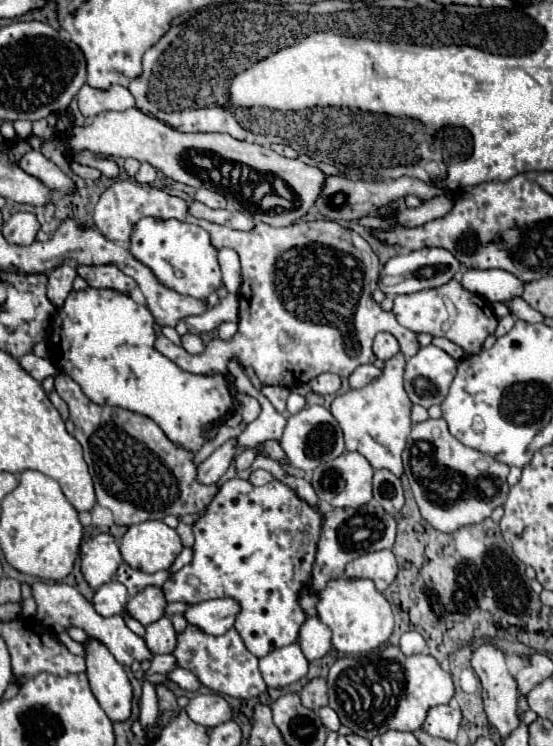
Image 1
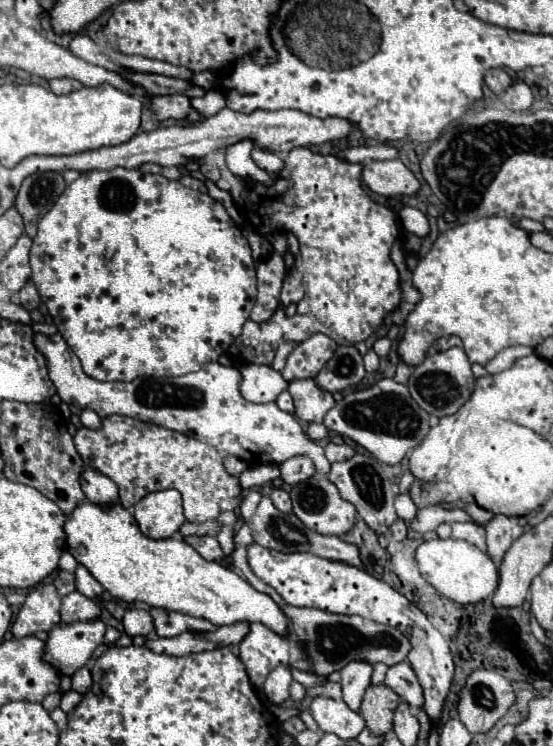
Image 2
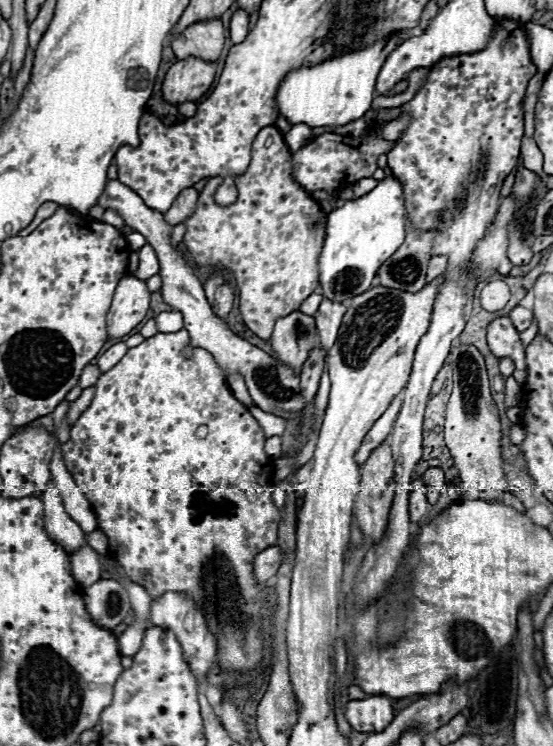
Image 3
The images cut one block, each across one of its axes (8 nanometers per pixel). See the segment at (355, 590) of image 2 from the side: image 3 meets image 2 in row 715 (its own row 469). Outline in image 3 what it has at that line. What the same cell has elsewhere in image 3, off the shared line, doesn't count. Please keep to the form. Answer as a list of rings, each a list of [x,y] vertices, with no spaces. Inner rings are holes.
[[[428,468],[422,474],[422,482],[426,482],[426,498],[430,504],[436,504],[440,498],[440,492],[446,488],[446,478],[440,468]]]

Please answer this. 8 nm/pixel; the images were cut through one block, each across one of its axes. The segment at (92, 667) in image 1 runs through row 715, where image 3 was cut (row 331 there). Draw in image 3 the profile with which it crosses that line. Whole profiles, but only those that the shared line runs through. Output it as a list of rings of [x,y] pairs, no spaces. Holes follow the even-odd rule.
[[[124,276],[116,288],[110,312],[106,316],[108,338],[124,338],[134,330],[146,316],[150,306],[150,292],[146,282]]]

